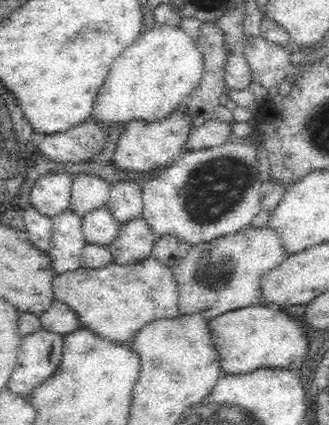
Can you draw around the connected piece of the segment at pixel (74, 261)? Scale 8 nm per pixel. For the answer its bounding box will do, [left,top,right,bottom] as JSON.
[49,209,86,274]

